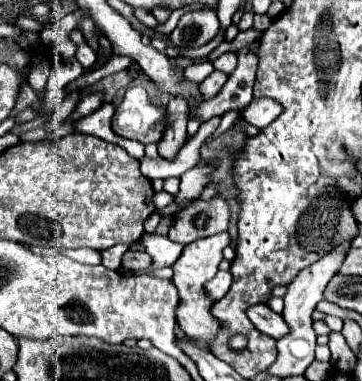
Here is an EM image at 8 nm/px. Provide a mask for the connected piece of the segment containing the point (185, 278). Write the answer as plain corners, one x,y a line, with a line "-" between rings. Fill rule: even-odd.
222,232
215,236
207,236
201,240
195,240
193,244
187,244
179,260
173,264
173,284
177,286
179,292
179,304
175,308
175,320
181,332
189,338
195,340
203,346
209,346
215,342
217,334
221,332
221,322
211,314
213,308
213,298
207,294
205,284
217,274
219,262
223,260
223,248
229,246
229,234

